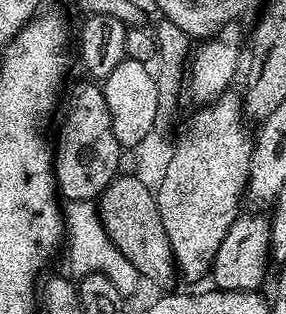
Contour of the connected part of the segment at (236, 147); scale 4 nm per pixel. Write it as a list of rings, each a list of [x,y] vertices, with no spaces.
[[[225,92],[218,97],[212,99],[211,102],[201,105],[200,111],[192,118],[192,123],[184,130],[184,135],[181,136],[180,142],[177,141],[173,148],[173,156],[170,159],[170,165],[166,171],[166,176],[162,181],[162,186],[155,190],[158,210],[161,212],[163,227],[166,228],[166,233],[170,238],[170,246],[173,248],[173,256],[176,261],[177,271],[181,275],[184,274],[190,281],[196,282],[200,277],[207,275],[212,269],[212,261],[218,252],[218,248],[222,248],[222,240],[226,240],[226,232],[230,232],[230,228],[234,224],[234,220],[240,217],[242,207],[240,201],[245,201],[246,191],[248,188],[248,177],[250,176],[250,168],[252,167],[252,148],[254,145],[253,139],[250,137],[250,130],[244,127],[246,123],[246,115],[242,105],[242,98],[239,93],[232,94],[233,92]]]

